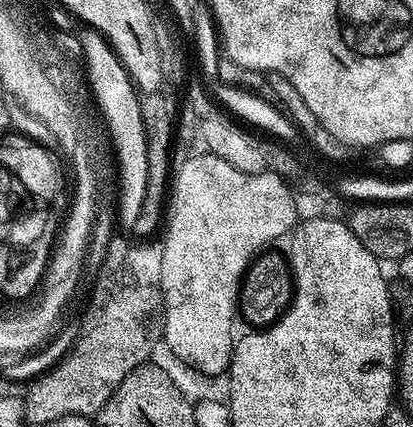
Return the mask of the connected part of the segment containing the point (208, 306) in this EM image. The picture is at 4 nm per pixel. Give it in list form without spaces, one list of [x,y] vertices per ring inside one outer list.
[[[200,156],[190,165],[178,167],[173,174],[173,184],[174,180],[175,187],[172,185],[169,190],[171,215],[167,214],[165,218],[167,231],[163,234],[163,255],[157,267],[157,286],[163,296],[161,338],[169,344],[178,360],[200,373],[226,375],[231,369],[231,353],[236,344],[236,339],[231,338],[231,329],[237,321],[240,283],[260,251],[270,247],[274,238],[294,231],[297,198],[292,187],[279,175],[270,172],[246,174],[214,156]]]

